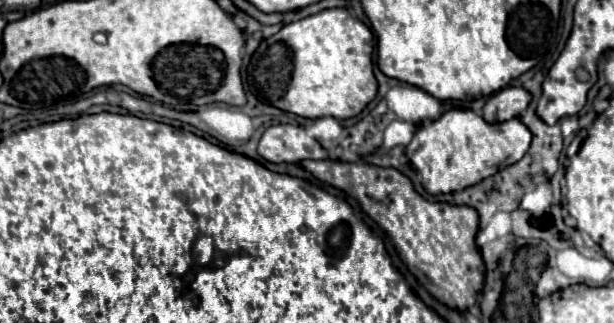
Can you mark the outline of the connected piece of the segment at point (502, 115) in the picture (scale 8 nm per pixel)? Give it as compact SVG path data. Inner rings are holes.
M505 87L499 93L491 95L491 99L483 107L483 117L489 123L507 121L511 117L519 117L531 101L531 93L523 87Z

